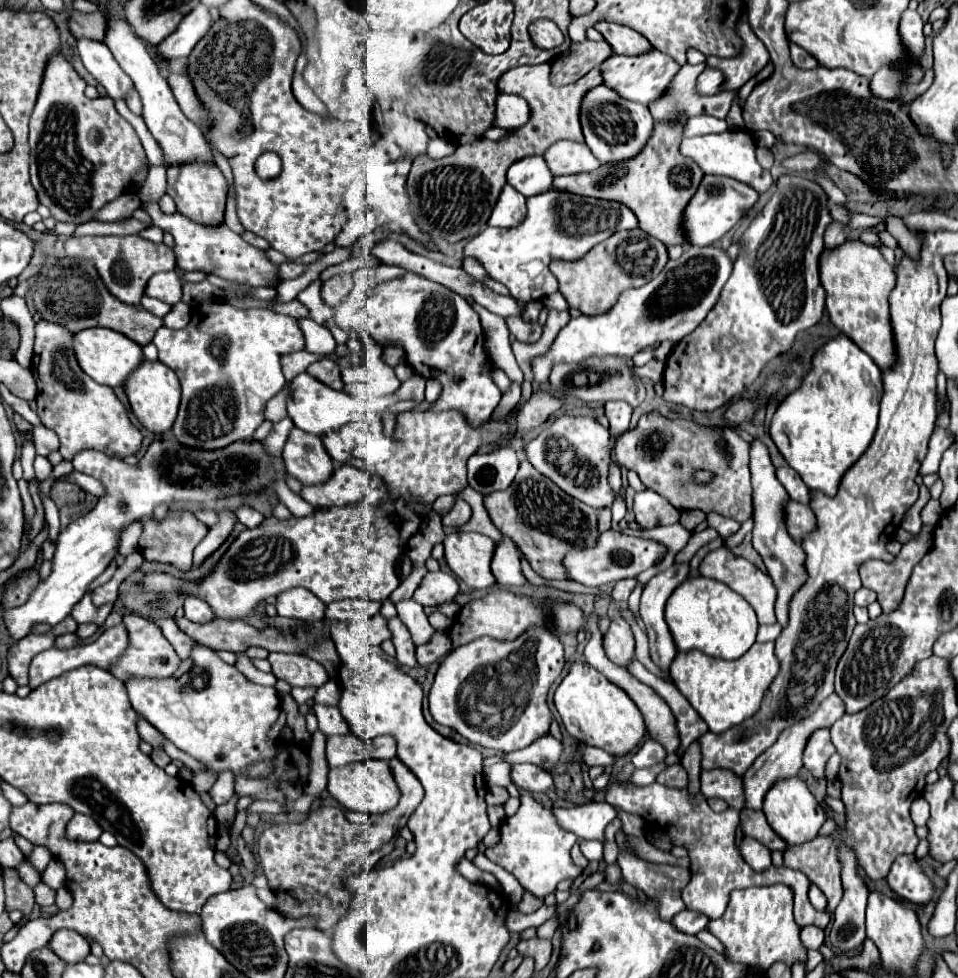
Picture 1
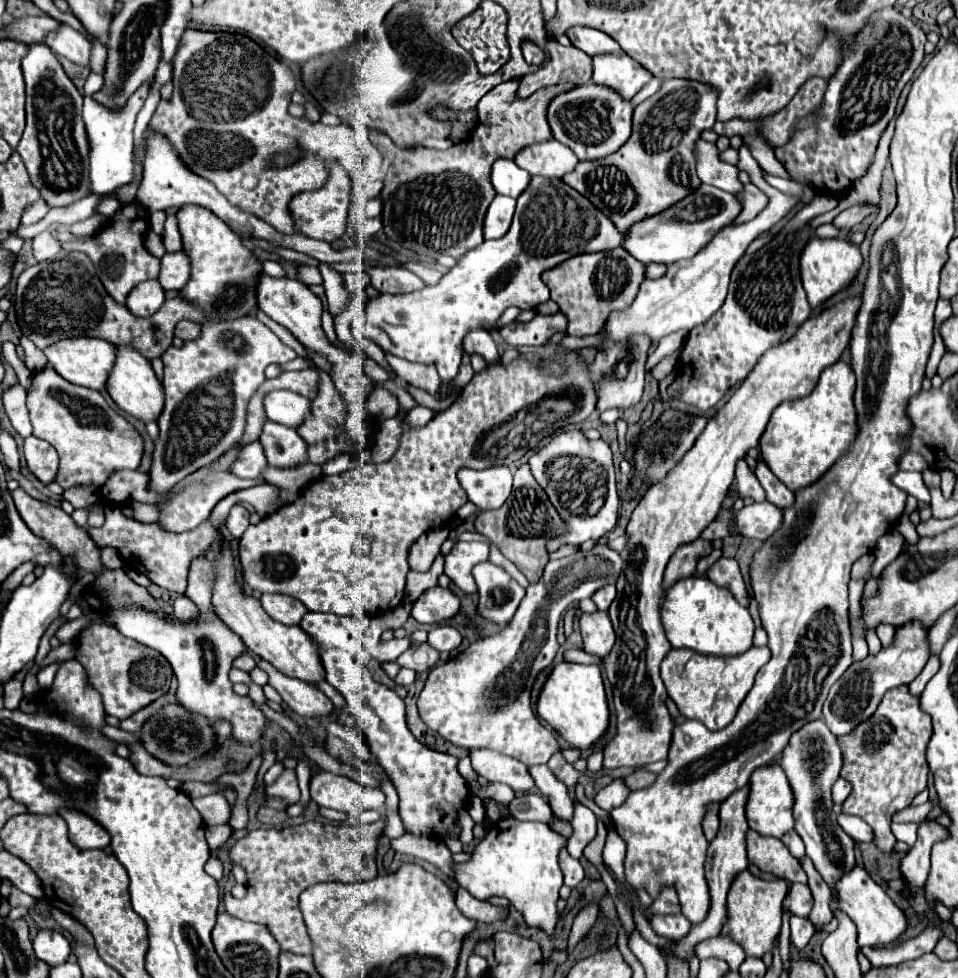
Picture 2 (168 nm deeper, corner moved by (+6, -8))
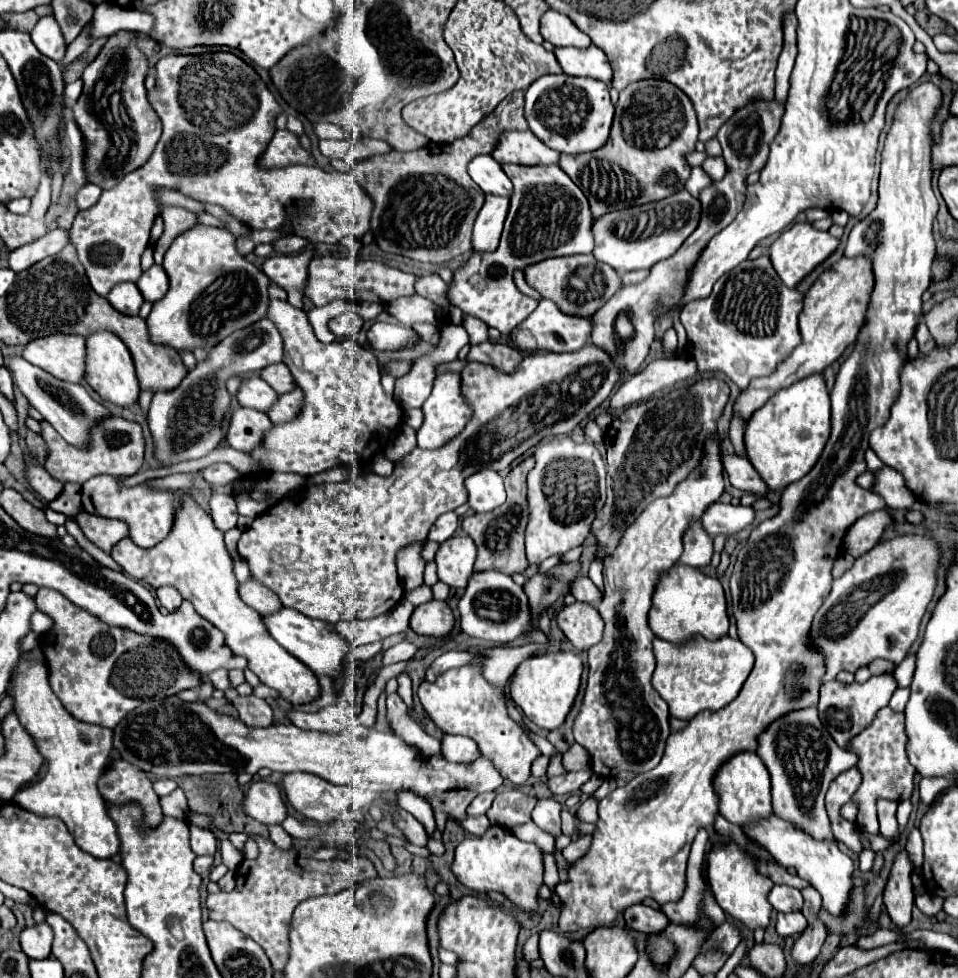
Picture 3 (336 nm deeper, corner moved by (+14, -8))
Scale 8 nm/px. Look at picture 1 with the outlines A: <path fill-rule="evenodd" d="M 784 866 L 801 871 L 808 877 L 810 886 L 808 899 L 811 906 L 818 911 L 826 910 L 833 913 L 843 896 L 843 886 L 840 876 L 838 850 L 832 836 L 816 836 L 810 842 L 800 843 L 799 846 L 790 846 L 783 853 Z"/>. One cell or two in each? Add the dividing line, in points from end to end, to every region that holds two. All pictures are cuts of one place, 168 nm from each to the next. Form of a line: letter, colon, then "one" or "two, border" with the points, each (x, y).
A: two, border (810, 883), (812, 882), (824, 895), (826, 909)

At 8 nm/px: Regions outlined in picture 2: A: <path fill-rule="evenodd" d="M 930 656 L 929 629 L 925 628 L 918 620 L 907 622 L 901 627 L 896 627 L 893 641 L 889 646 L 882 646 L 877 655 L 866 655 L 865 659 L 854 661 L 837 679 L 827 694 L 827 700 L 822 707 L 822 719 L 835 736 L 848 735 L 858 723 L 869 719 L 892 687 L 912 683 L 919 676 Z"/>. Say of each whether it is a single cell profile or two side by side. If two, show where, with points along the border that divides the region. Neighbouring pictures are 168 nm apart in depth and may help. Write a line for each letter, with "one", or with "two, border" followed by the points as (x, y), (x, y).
A: one

